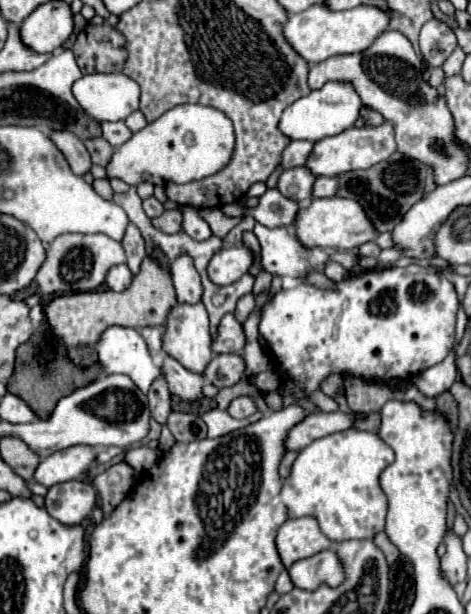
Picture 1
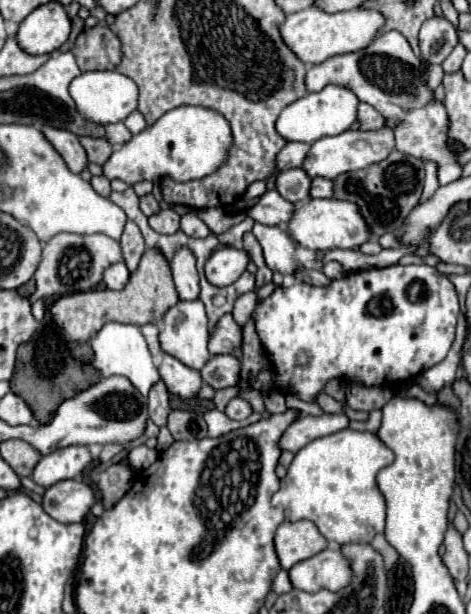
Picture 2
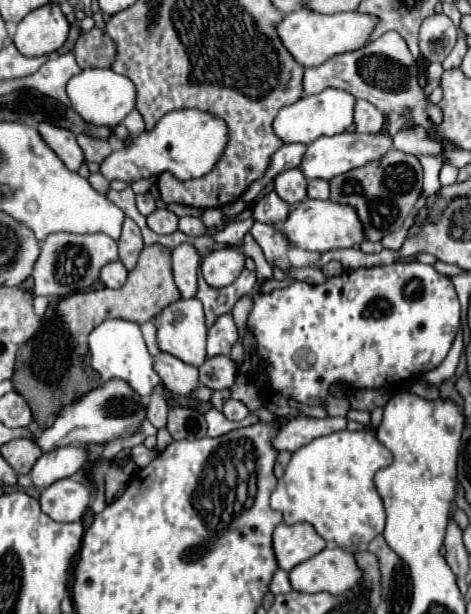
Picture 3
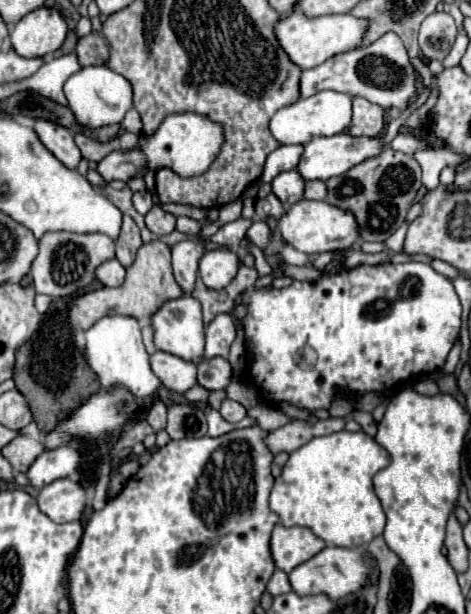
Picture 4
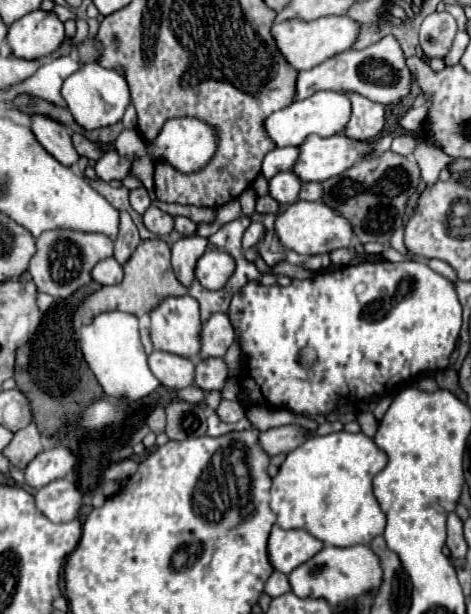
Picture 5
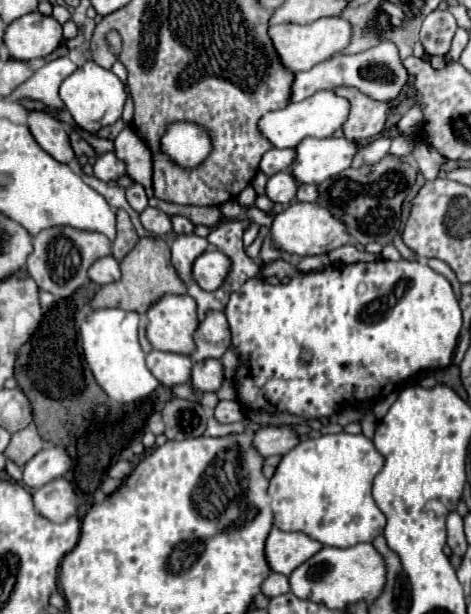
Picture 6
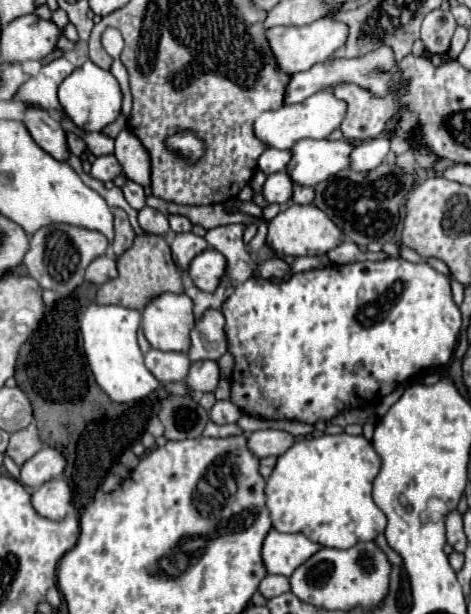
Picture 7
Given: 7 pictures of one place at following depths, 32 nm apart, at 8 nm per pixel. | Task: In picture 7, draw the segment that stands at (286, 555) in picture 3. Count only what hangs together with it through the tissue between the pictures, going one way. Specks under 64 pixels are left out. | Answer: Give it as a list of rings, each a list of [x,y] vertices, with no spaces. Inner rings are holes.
[[[272,528],[264,540],[262,558],[268,574],[290,576],[318,550],[320,544],[308,540],[304,534],[282,534]]]

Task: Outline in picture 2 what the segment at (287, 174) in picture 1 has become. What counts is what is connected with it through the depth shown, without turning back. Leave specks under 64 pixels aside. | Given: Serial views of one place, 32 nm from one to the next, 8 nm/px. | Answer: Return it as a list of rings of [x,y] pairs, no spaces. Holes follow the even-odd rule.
[[[290,168],[278,174],[276,190],[294,204],[310,198],[310,182],[312,178],[302,168]]]

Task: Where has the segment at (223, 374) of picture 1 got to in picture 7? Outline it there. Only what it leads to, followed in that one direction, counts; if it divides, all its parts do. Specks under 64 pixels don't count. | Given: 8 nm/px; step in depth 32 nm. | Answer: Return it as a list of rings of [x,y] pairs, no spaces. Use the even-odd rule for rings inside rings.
[[[202,360],[202,362],[194,362],[190,366],[186,384],[194,394],[202,394],[202,392],[214,392],[218,388],[218,380],[220,380],[220,366],[216,360]]]

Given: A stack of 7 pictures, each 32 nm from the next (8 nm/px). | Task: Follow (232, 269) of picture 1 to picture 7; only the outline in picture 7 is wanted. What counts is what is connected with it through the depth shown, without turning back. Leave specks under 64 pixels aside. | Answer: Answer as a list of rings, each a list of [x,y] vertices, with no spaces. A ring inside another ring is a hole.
[[[204,250],[198,254],[188,270],[188,278],[204,292],[214,292],[224,276],[226,258],[216,250]]]

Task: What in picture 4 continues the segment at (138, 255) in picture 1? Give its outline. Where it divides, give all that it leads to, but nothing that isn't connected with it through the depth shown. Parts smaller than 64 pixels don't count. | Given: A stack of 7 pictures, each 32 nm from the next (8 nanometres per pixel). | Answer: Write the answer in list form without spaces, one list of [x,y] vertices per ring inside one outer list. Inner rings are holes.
[[[124,214],[122,232],[120,232],[120,238],[116,240],[116,258],[120,260],[120,264],[124,264],[124,268],[132,266],[132,262],[134,262],[136,252],[138,252],[140,246],[142,246],[140,230],[134,224],[134,220],[128,214]]]

